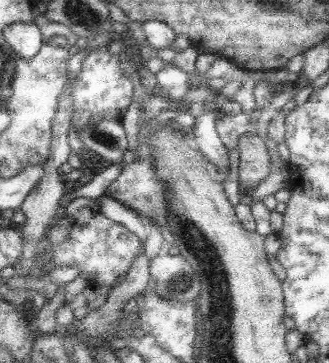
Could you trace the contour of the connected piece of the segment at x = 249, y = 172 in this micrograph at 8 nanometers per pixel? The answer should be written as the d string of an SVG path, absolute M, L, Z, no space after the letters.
M244 134L237 139L239 164L238 186L245 198L273 170L264 141L256 134Z

